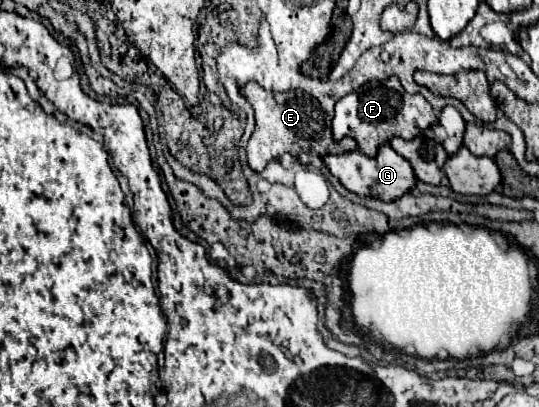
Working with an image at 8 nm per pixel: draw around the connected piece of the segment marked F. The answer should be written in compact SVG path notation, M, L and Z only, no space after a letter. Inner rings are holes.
M390 77L378 83L376 89L362 87L360 91L350 93L336 103L334 139L340 141L342 137L352 137L368 157L376 157L378 149L392 137L414 139L434 123L438 123L438 117L434 115L430 103L422 95L406 93L400 81L396 77Z

